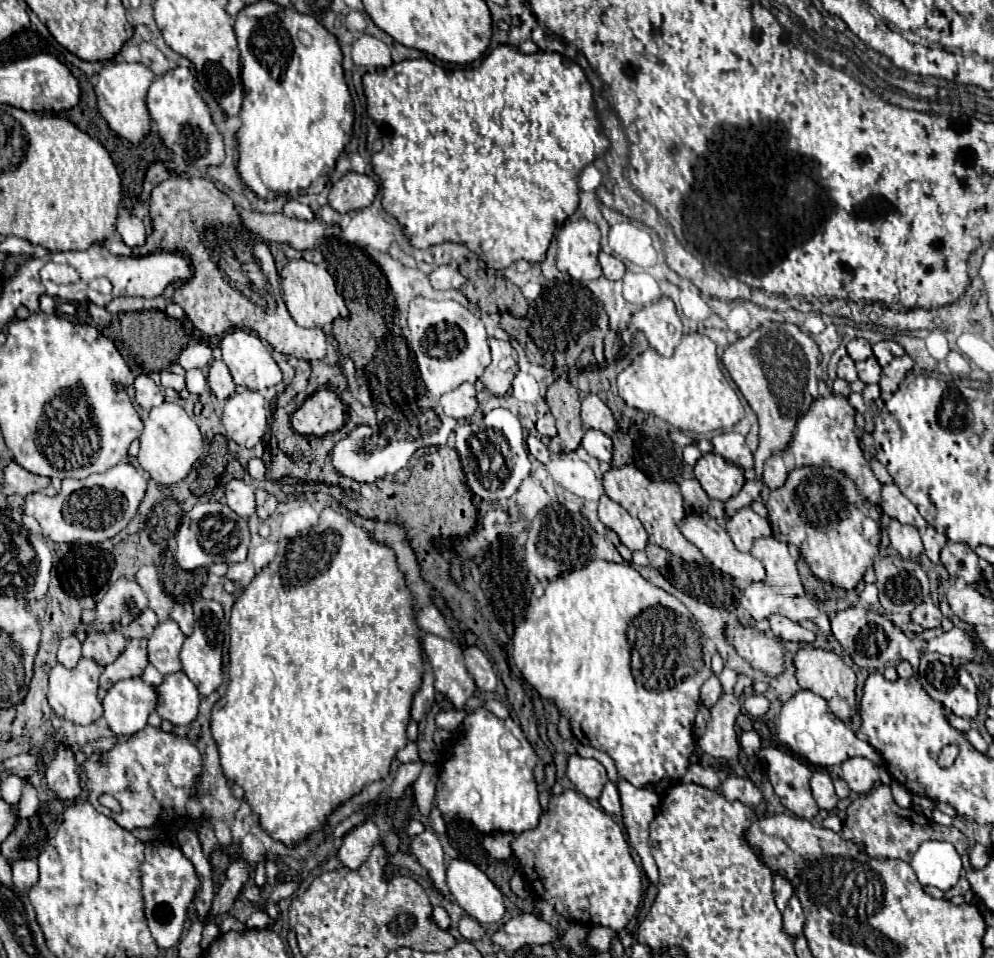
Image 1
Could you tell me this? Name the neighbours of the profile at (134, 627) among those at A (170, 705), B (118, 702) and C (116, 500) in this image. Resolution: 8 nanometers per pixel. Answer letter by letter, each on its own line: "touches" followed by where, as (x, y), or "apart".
A: apart
B: apart
C: apart

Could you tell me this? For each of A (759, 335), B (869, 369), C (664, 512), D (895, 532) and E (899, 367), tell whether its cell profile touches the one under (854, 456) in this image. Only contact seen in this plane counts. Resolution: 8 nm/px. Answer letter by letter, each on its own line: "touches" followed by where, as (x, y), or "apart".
A: touches (793, 431)
B: apart
C: apart
D: apart
E: apart

